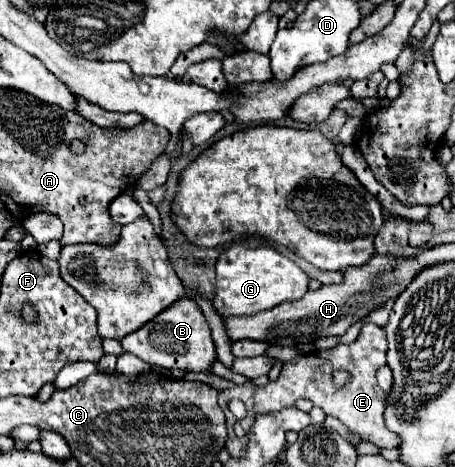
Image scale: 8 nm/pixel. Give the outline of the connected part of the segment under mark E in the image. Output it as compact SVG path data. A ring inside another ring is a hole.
M366 322L358 334L358 338L350 344L338 344L330 350L312 352L298 362L288 362L282 366L278 380L268 382L266 386L256 390L256 412L276 412L288 406L294 406L298 398L310 400L314 406L320 406L326 414L338 418L352 432L360 434L362 440L376 444L378 448L396 448L398 436L384 426L384 398L386 392L376 384L376 370L386 364L386 334L384 328ZM346 370L350 374L350 382L338 388L334 384L334 372Z

